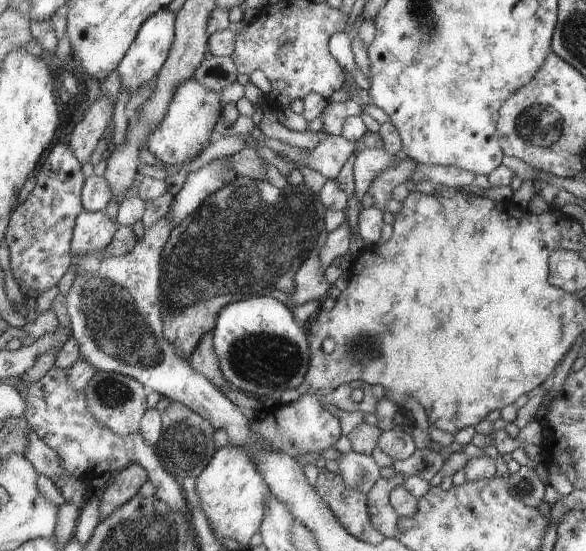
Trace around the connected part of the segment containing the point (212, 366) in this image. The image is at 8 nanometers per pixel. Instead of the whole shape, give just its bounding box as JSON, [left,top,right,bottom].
[190,333,231,394]

